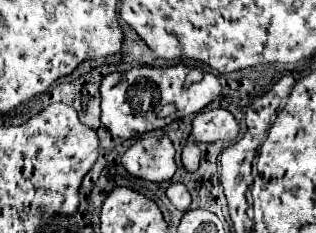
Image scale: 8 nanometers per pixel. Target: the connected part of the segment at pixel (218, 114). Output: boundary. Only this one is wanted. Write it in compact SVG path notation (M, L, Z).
M213 109L201 111L193 119L193 135L201 143L215 143L215 141L233 141L239 135L239 125L235 117L227 109Z

